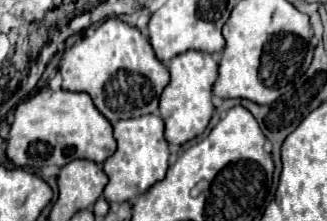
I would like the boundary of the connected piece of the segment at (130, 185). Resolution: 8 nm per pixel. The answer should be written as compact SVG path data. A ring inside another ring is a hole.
M149 114L139 116L137 120L119 120L113 124L117 150L115 154L105 160L103 170L109 178L103 196L109 202L127 202L137 194L145 194L153 184L161 182L169 168L169 144L165 140L165 124L161 116Z

